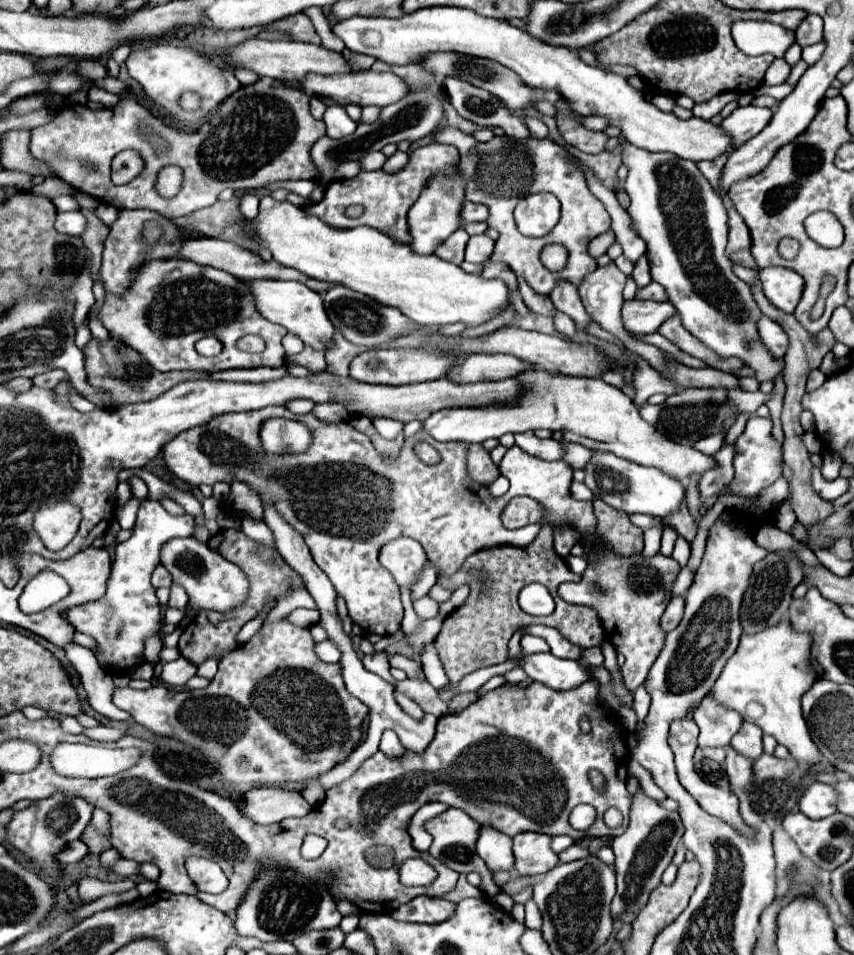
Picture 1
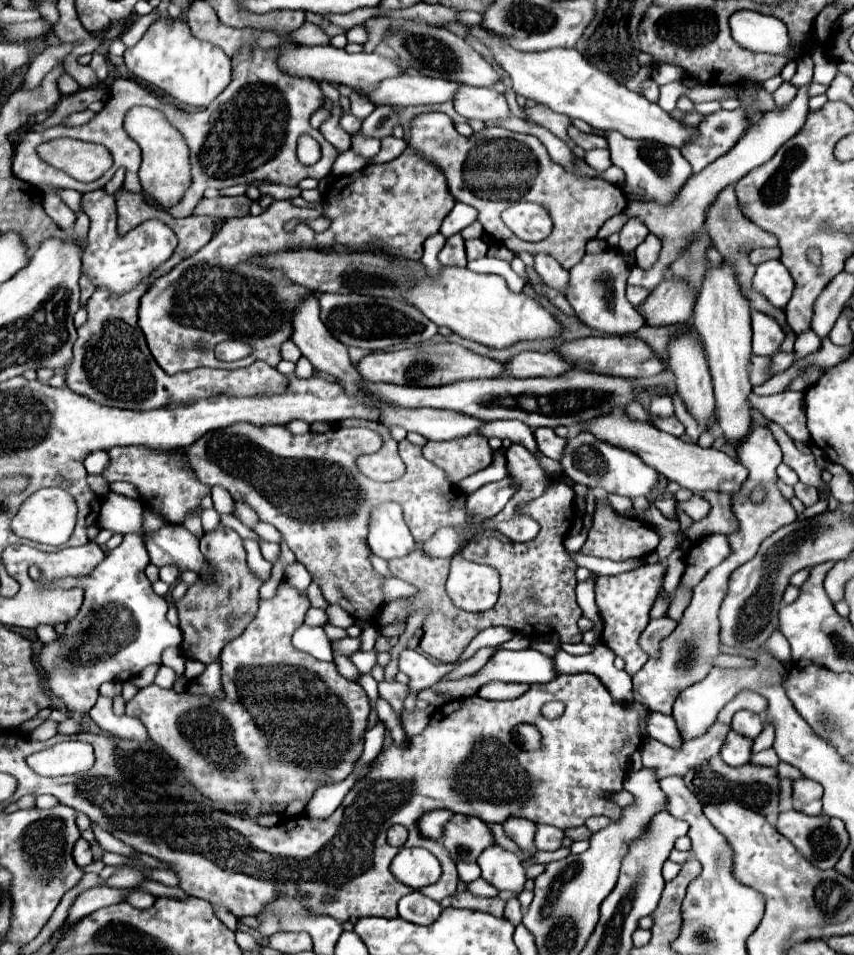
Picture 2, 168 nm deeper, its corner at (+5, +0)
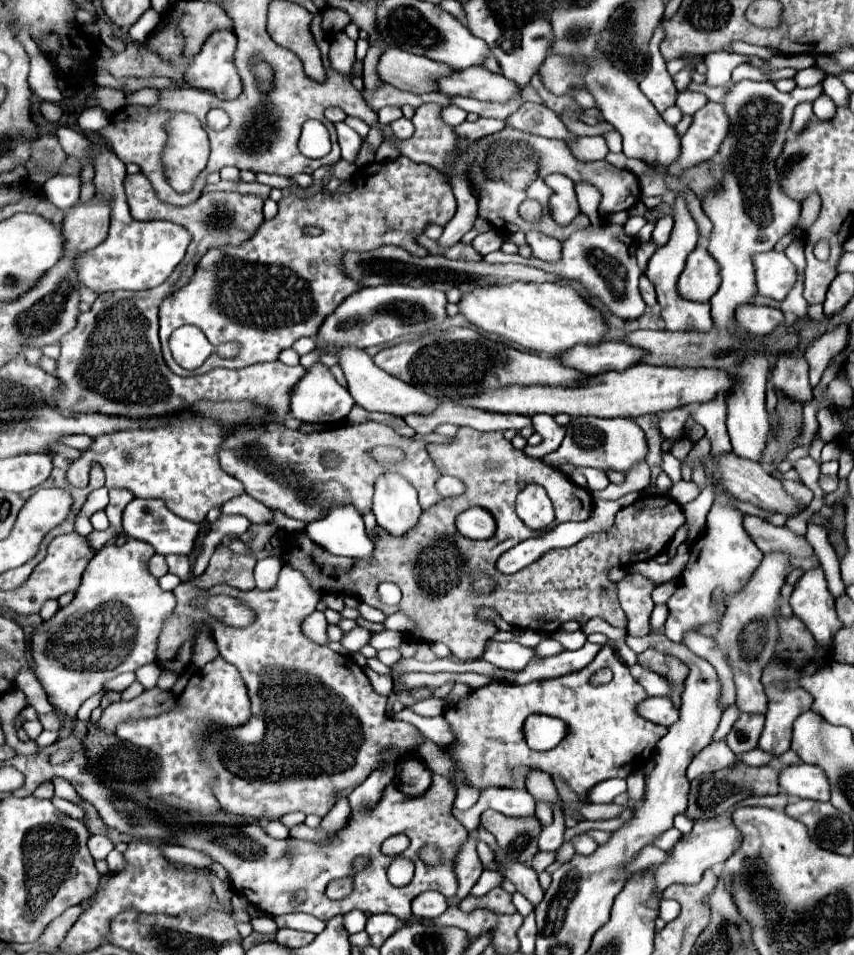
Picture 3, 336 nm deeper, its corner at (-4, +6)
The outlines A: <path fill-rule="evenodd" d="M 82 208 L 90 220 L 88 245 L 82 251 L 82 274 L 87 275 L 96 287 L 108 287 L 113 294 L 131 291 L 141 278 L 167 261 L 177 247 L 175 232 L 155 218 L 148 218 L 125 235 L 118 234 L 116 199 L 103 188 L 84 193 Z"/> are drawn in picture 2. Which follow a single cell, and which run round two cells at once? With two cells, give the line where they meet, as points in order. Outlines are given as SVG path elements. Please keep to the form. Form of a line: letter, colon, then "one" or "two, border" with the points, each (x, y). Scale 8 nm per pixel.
A: one

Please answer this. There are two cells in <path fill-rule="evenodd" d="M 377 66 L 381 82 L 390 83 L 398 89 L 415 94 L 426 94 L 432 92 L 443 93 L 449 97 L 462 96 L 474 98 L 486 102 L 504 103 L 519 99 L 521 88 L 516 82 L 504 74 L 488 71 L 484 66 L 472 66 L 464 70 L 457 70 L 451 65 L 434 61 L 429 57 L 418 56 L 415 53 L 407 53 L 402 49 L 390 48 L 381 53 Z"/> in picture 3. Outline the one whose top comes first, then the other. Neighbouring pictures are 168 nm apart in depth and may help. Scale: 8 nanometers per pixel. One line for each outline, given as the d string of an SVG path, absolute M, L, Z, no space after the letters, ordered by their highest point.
M387 46L381 54L377 66L381 82L415 94L439 92L439 79L457 72L451 65L398 48Z
M484 66L457 70L439 79L439 93L449 97L462 96L486 102L504 103L519 99L521 88L504 74L488 71Z

